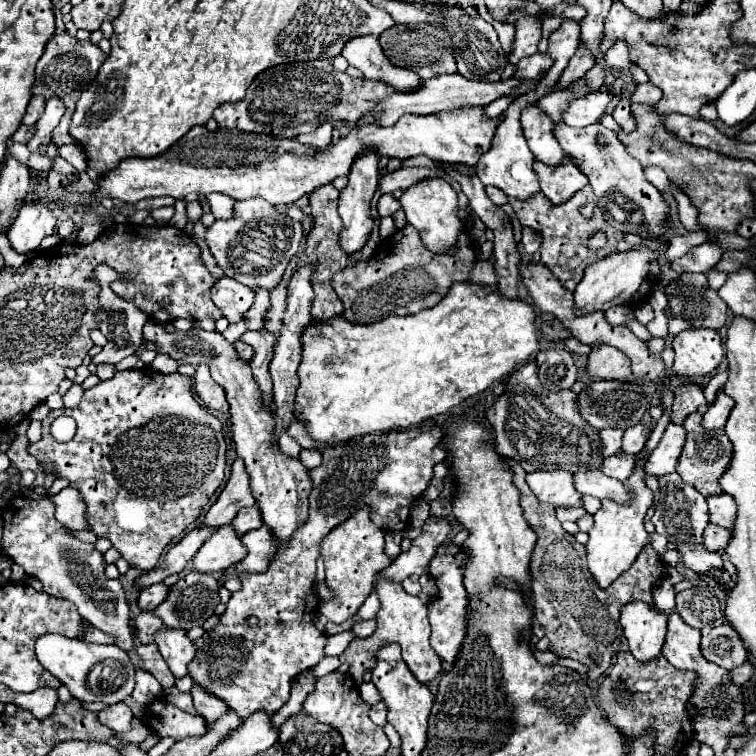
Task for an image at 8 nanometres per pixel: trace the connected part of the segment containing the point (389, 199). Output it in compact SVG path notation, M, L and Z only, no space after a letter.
M383 194L383 196L379 198L377 208L379 208L379 214L381 214L381 216L391 216L391 214L395 214L395 212L399 210L399 202L397 202L391 194Z

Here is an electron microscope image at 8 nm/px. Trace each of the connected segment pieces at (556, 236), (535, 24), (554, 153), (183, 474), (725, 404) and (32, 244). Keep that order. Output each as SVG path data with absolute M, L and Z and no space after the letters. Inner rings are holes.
M587 184L585 188L581 188L579 192L575 192L575 194L573 194L567 202L563 202L561 206L555 206L553 202L547 202L547 198L545 198L543 192L533 194L527 202L519 202L517 198L509 198L509 204L513 206L519 222L521 222L523 226L535 228L535 230L541 234L541 238L543 238L541 248L539 248L539 252L541 252L541 262L543 262L543 266L547 266L547 268L553 272L553 276L555 276L555 278L561 282L561 286L567 288L567 290L575 290L575 286L577 286L579 280L583 278L583 272L585 272L585 268L587 268L589 264L593 264L593 262L597 262L597 260L613 254L613 252L615 252L615 246L617 246L617 240L621 238L619 232L605 222L601 210L599 210L597 206L595 206L593 218L587 220L587 218L581 214L581 208L583 208L585 204L589 204L589 202L595 204L595 196L593 196L593 190L591 190L589 184ZM595 230L605 230L605 232L607 232L607 246L601 248L601 250L597 250L597 252L591 252L591 250L587 250L587 238L589 238Z
M523 16L517 20L515 24L515 44L513 44L513 52L509 56L511 64L517 64L521 58L537 54L537 44L543 36L543 18L537 16Z
M529 106L521 114L521 126L523 134L527 138L527 144L537 160L545 164L559 164L565 156L559 142L553 136L553 122L541 114L537 106Z
M141 368L141 370L123 370L123 372L115 372L113 378L109 380L103 380L99 382L97 386L89 388L83 392L83 398L79 402L77 408L73 410L51 410L47 414L47 418L41 422L43 424L43 436L39 442L35 444L29 444L29 452L31 456L35 456L39 462L47 462L51 460L53 464L53 474L55 478L63 478L69 482L71 488L79 490L81 496L83 496L83 502L87 506L85 510L85 520L87 520L87 526L89 526L89 532L93 532L97 538L107 538L115 550L121 552L121 558L125 558L135 570L139 572L151 572L159 558L161 558L161 552L165 550L165 546L169 546L175 538L179 538L201 514L201 510L205 508L205 504L209 502L209 498L213 496L213 492L219 488L219 484L223 482L223 476L225 476L225 450L227 450L227 442L223 438L223 428L221 428L221 422L207 412L205 406L201 406L197 400L195 400L195 394L193 394L193 380L187 378L187 376L181 376L181 374L159 374L151 368ZM57 416L71 416L75 418L77 422L77 434L71 442L67 444L57 444L55 438L51 436L49 432L49 426L51 422L57 418Z
M721 390L721 392L717 394L715 404L711 404L711 408L705 412L701 426L703 426L705 430L721 430L721 428L725 426L727 418L729 418L731 408L733 408L733 400Z
M27 200L21 208L17 218L7 230L7 238L17 254L33 254L43 238L51 236L55 230L55 216L41 200Z

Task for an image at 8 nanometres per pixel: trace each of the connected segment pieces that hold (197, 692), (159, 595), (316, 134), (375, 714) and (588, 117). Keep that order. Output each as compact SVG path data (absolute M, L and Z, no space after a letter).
M193 684L191 696L193 696L195 710L199 712L199 716L201 716L209 726L213 726L215 720L219 720L223 714L227 714L227 710L231 710L221 698L215 698L213 694L205 692L205 690L203 690L201 686L197 686L197 684Z
M153 584L153 586L139 590L137 608L139 610L155 610L167 598L167 592L169 592L169 588L163 584Z
M327 122L327 124L319 126L319 130L313 130L309 134L299 136L299 142L315 142L315 146L329 146L331 132L333 132L333 126Z
M377 702L377 704L373 704L373 706L369 708L369 718L375 720L375 724L385 726L385 722L387 722L385 716L387 716L387 712L385 712L385 704L383 704L383 702Z
M607 88L599 92L589 92L571 102L567 112L563 114L563 122L575 128L597 124L607 114L607 106L611 104L611 100L613 100L613 92Z

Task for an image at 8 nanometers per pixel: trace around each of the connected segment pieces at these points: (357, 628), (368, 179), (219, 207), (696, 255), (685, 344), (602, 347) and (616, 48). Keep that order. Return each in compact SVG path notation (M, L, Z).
M359 620L351 628L355 638L369 638L375 630L377 630L377 620Z
M363 150L363 154L359 154L359 158L355 158L355 162L349 170L347 188L341 192L341 198L339 198L339 216L343 220L341 248L347 254L361 250L367 244L369 234L373 230L373 218L369 214L369 204L371 204L371 198L377 190L377 166L379 166L379 154L375 150Z
M217 192L207 194L205 198L207 198L207 202L209 202L209 206L211 206L211 212L213 212L215 218L219 218L219 220L231 218L231 214L233 214L233 204L235 204L233 198L227 198L225 194L217 194Z
M705 242L685 254L683 258L677 258L671 262L671 268L681 274L681 272L707 272L709 268L715 268L717 262L721 260L721 246L715 242Z
M691 328L683 330L673 340L675 350L675 364L673 364L673 378L695 378L713 372L725 352L721 344L721 336L717 330L707 328Z
M595 344L591 348L585 372L597 380L635 380L629 358L607 344Z
M617 41L609 50L607 50L607 54L605 54L605 62L609 64L609 66L613 66L613 68L621 68L621 66L629 66L631 62L627 60L627 44L624 41Z

